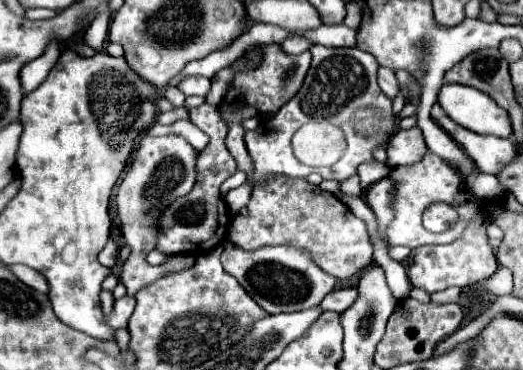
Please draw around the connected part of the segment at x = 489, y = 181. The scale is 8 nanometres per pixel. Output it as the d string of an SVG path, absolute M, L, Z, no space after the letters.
M478 171L465 179L467 187L473 195L483 199L498 198L504 194L497 177Z

